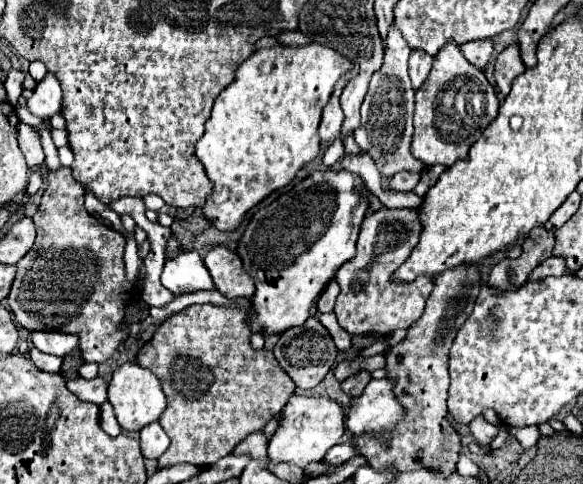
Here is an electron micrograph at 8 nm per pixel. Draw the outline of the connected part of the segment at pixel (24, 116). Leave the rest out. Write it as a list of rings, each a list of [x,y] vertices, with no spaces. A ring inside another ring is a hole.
[[[20,96],[19,103],[21,105],[19,111],[17,111],[17,116],[20,122],[31,125],[31,126],[42,126],[44,125],[44,120],[30,114],[26,108],[26,100]]]

